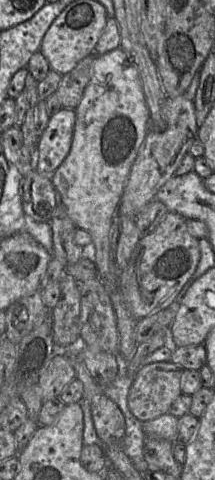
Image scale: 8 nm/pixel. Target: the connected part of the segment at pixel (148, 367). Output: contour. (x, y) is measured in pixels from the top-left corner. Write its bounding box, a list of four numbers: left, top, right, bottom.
[128,361,185,422]

